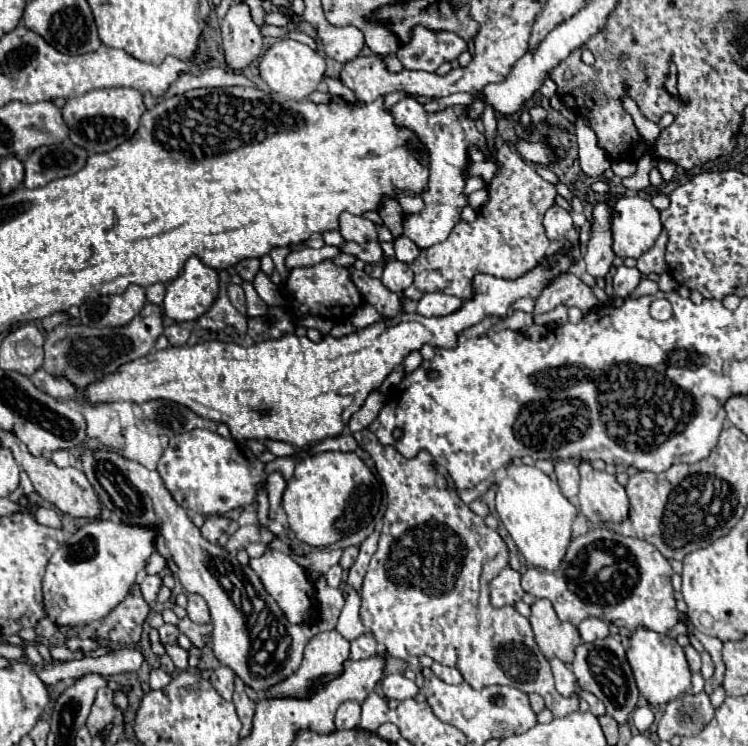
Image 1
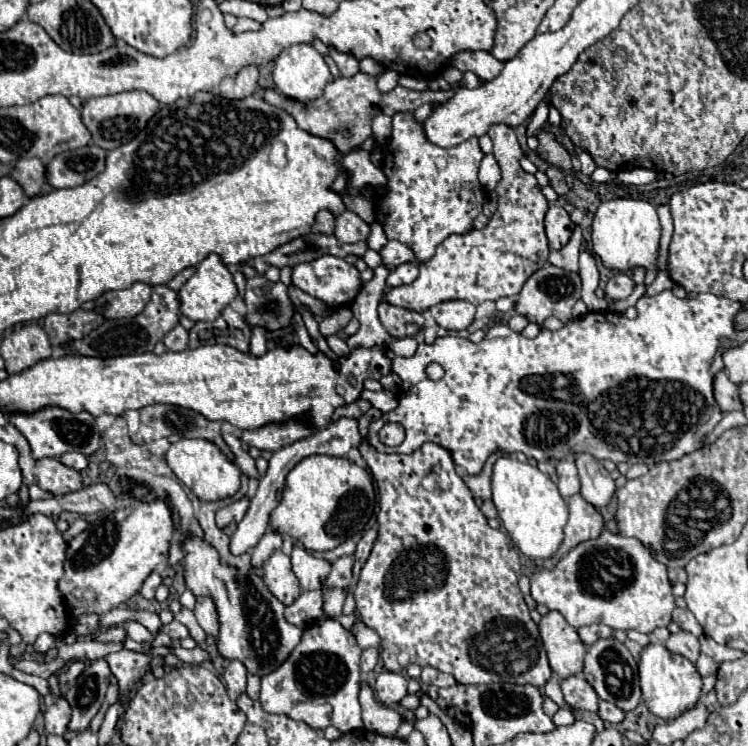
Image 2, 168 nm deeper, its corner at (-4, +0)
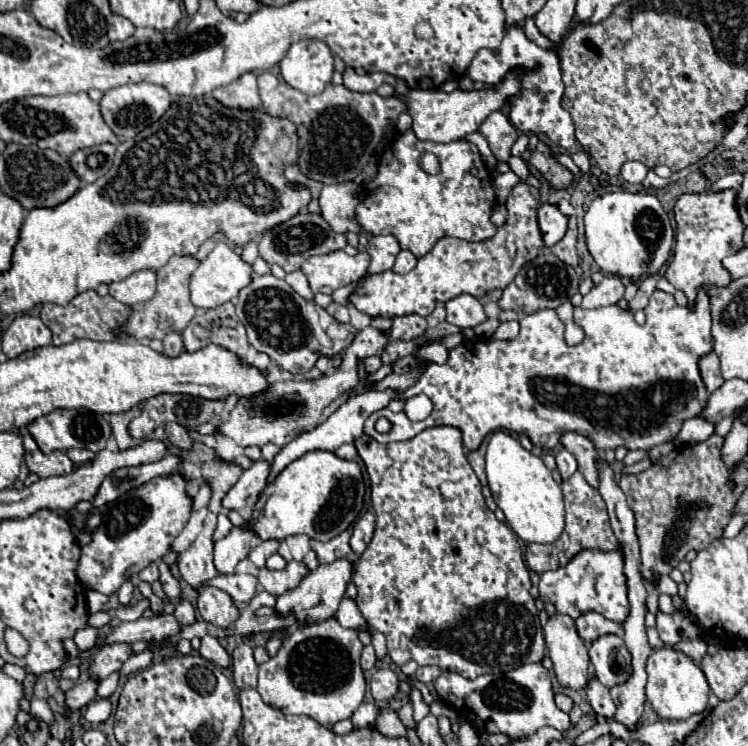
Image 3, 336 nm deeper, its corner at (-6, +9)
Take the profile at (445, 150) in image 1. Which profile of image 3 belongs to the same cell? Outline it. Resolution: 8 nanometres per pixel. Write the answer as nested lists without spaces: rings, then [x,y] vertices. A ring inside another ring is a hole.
[[[407,130],[405,134],[397,134],[383,152],[377,176],[365,186],[365,200],[357,204],[355,214],[361,234],[391,234],[399,240],[401,248],[421,258],[445,236],[469,242],[493,238],[497,232],[497,226],[491,222],[493,204],[495,192],[491,186],[491,172],[481,160],[475,144],[465,140],[449,144],[421,142]],[[425,152],[439,156],[441,170],[437,176],[429,176],[421,170],[417,160]]]

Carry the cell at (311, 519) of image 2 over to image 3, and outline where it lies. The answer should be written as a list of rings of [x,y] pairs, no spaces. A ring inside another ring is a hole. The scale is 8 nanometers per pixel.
[[[307,452],[265,486],[253,506],[249,526],[261,540],[283,540],[295,534],[307,534],[313,540],[331,540],[359,516],[363,494],[365,484],[359,464],[341,460],[333,452]]]

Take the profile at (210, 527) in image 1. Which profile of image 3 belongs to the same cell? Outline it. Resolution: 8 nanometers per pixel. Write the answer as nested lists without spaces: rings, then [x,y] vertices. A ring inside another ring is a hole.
[[[257,460],[249,470],[241,474],[237,484],[227,492],[223,498],[223,506],[227,510],[239,510],[247,512],[253,508],[255,500],[259,498],[259,492],[267,486],[267,476],[269,476],[271,464],[267,460]]]

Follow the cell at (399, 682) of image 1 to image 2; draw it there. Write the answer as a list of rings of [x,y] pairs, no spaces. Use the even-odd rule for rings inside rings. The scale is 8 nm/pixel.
[[[383,671],[377,677],[375,693],[383,705],[395,705],[407,695],[407,677],[403,673]]]

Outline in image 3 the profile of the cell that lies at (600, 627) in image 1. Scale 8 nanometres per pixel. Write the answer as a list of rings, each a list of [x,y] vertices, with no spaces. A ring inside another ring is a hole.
[[[587,612],[583,616],[579,616],[575,620],[577,624],[577,632],[583,638],[583,642],[589,646],[591,642],[595,642],[599,636],[603,634],[617,634],[623,636],[623,626],[619,622],[607,620],[605,616],[597,614],[597,612]]]

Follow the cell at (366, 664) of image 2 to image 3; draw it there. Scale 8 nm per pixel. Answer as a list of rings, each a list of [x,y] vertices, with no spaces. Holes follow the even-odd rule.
[[[365,646],[363,654],[361,654],[361,668],[363,670],[371,670],[375,666],[375,662],[377,662],[377,658],[375,658],[373,646]]]

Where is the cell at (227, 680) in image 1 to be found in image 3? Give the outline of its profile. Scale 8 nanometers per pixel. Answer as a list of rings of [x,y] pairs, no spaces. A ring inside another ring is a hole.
[[[239,644],[233,650],[233,678],[239,688],[257,686],[257,662],[253,658],[253,648],[249,644]]]

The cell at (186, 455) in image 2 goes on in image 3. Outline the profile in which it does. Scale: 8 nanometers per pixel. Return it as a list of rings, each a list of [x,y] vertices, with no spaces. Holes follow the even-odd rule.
[[[167,422],[165,424],[165,434],[167,434],[167,440],[175,448],[179,448],[179,450],[189,450],[191,448],[191,436],[183,426],[179,426],[175,422]]]

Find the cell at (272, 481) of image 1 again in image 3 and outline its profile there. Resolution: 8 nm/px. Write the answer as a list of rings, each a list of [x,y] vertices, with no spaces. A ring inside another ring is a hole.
[[[265,540],[265,542],[261,542],[261,544],[255,544],[255,548],[249,552],[249,560],[251,560],[257,568],[263,568],[265,562],[267,562],[267,558],[269,558],[271,554],[275,554],[277,548],[279,548],[279,542],[277,542],[277,540]]]

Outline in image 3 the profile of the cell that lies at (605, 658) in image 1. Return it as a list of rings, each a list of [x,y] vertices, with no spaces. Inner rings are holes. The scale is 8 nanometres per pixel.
[[[615,634],[597,638],[589,648],[589,656],[597,680],[607,688],[621,684],[631,674],[631,654],[627,652],[623,640]]]

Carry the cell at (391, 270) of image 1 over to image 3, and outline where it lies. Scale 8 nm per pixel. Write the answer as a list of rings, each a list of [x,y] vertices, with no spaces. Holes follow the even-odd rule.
[[[401,250],[397,254],[397,260],[395,260],[395,266],[393,266],[393,272],[397,274],[405,274],[405,272],[411,272],[417,264],[417,258],[409,252],[409,250]]]

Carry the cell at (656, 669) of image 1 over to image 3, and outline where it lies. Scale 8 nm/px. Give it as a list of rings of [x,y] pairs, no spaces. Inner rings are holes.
[[[669,646],[653,650],[647,660],[647,674],[647,700],[663,720],[685,720],[693,714],[701,714],[707,708],[709,684],[705,680],[705,674],[683,652],[677,652]]]

